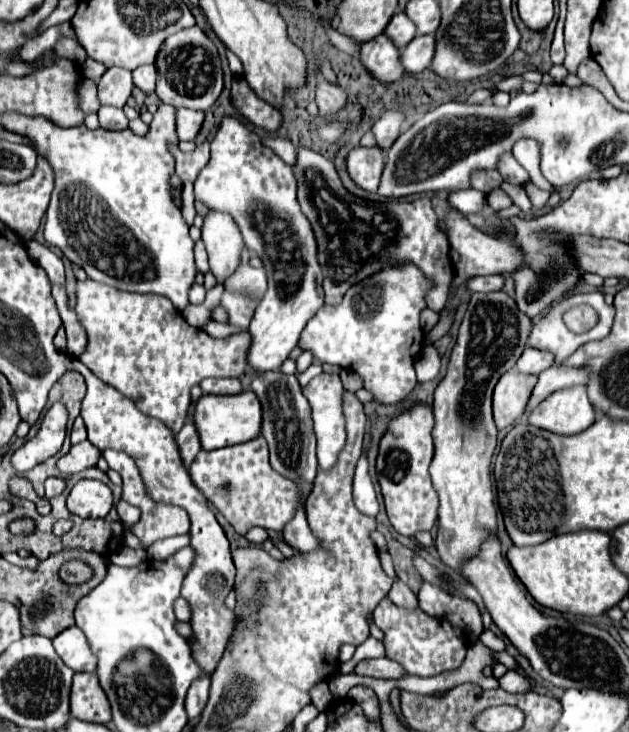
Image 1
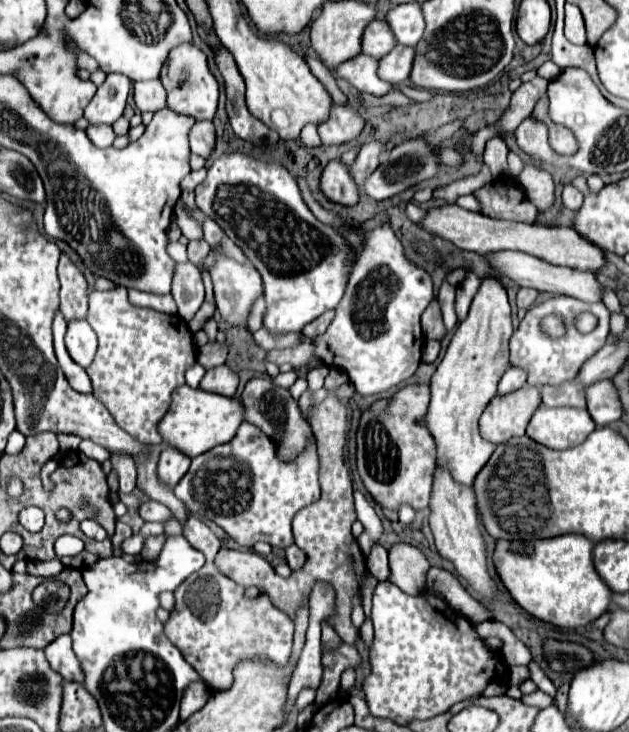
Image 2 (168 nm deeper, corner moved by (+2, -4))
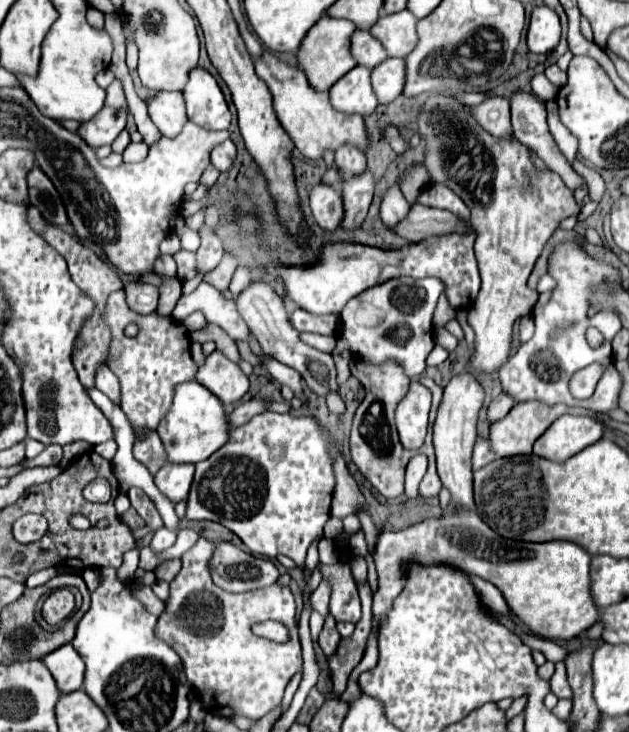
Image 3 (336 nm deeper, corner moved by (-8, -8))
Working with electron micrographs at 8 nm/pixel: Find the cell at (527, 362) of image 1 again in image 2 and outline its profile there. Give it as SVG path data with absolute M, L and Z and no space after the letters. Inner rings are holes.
M509 367L509 369L505 371L505 375L501 377L501 381L499 381L499 391L497 391L497 393L505 395L505 393L511 393L511 391L517 391L521 385L527 383L527 375L529 375L529 373L525 373L525 369Z

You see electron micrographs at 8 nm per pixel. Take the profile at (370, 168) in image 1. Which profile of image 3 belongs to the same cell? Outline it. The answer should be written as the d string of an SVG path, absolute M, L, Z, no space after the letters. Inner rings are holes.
M317 185L311 191L311 211L315 217L315 223L325 229L333 231L341 225L343 219L343 201L341 201L341 191L335 187L327 185Z

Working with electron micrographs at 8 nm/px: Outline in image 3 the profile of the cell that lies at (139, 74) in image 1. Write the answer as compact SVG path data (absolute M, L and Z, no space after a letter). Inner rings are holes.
M163 91L149 103L149 117L165 137L177 137L187 123L185 101L179 91Z

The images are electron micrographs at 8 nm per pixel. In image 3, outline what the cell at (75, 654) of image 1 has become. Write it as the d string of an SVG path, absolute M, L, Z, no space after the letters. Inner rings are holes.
M69 643L55 649L47 657L43 657L43 663L51 671L61 695L81 689L85 663L83 663L81 655Z

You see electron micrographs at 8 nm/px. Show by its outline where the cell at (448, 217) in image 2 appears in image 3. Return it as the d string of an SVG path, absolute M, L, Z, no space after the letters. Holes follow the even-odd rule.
M411 205L407 217L403 221L399 221L399 225L387 227L391 233L417 243L427 239L429 235L441 235L441 233L453 233L453 231L461 231L465 225L451 215L449 211L441 211L441 209L431 209L425 205Z

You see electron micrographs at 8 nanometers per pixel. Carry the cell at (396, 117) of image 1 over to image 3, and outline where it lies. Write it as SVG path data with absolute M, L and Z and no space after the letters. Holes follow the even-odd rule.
M369 171L359 177L351 177L343 183L343 231L359 229L367 217L375 191L375 179Z

